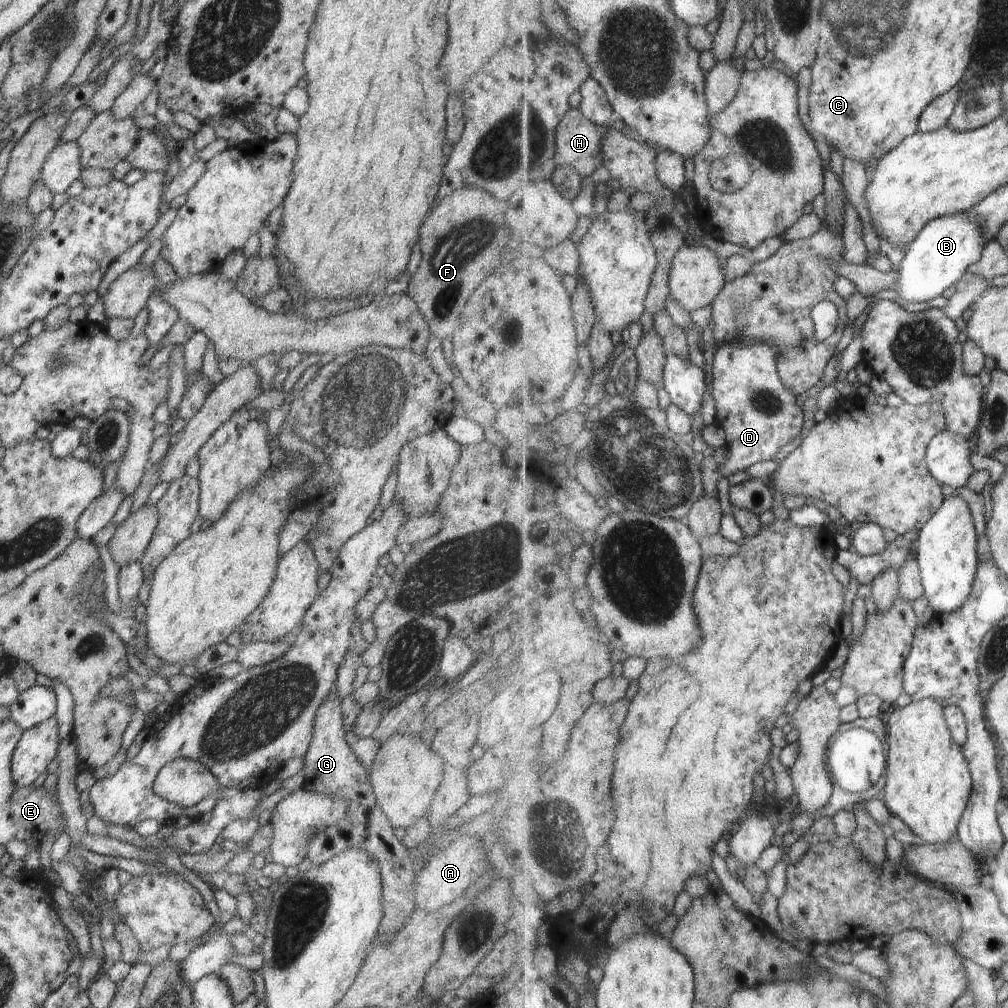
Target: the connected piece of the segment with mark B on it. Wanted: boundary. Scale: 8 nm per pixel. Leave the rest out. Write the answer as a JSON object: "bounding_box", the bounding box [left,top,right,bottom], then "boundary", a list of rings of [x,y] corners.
{"bounding_box":[897,210,990,302],"boundary":[[[972,210],[942,216],[927,224],[921,235],[909,246],[906,260],[899,269],[897,292],[906,302],[930,302],[958,284],[970,267],[984,258],[990,236],[986,224],[972,218]]]}

